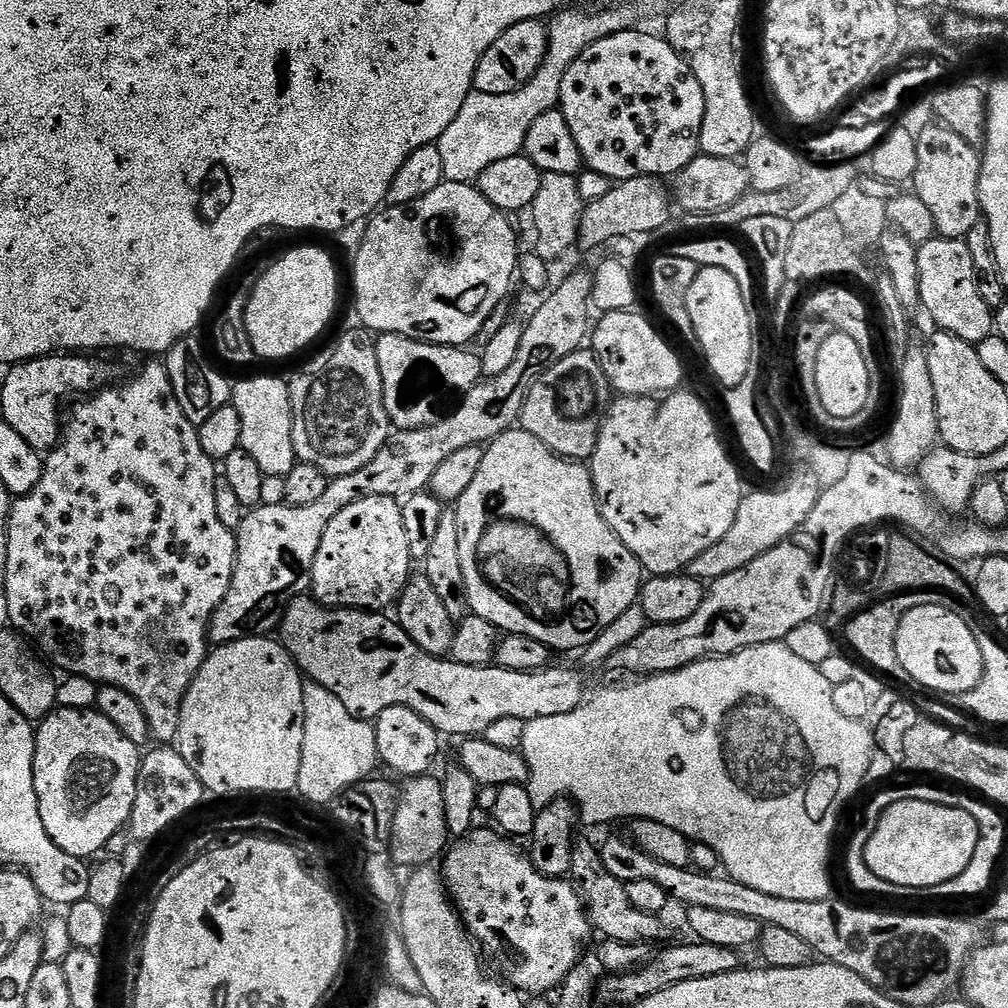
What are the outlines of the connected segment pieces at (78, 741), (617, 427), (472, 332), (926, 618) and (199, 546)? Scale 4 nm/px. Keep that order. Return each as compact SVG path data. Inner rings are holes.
M57 707L39 721L35 734L36 749L34 750L34 766L32 767L34 770L34 790L38 794L38 810L42 814L42 826L46 826L46 834L50 834L54 846L66 850L66 854L89 858L88 856L94 855L95 852L103 853L106 842L110 842L110 838L114 838L114 834L121 832L132 816L134 798L138 790L138 774L140 773L140 761L142 759L141 749L134 742L130 742L130 738L123 736L114 726L114 722L110 722L95 710L84 711L82 709Z
M677 390L666 398L620 396L608 405L598 434L590 471L602 518L638 558L645 573L674 576L683 573L698 554L710 550L734 526L742 499L740 472L728 457L712 412L692 392Z
M443 183L430 190L426 198L418 198L418 202L409 204L393 204L377 211L367 221L368 229L360 240L360 249L356 252L356 265L352 268L352 284L356 287L356 312L360 315L359 323L369 333L398 334L411 340L421 340L427 344L446 344L449 346L468 346L476 339L476 335L482 329L483 323L494 308L503 300L509 299L508 291L512 288L512 278L517 275L518 251L516 252L516 232L507 215L498 211L486 197L472 184Z
M920 602L906 618L902 618L902 626L898 626L898 662L906 666L906 674L910 674L912 684L921 684L932 692L945 692L951 698L957 698L964 692L974 690L983 674L982 653L978 650L978 638L972 633L973 625L967 624L956 612L940 602Z
M163 363L148 364L133 380L128 380L125 384L119 384L117 383L115 386L109 386L97 391L91 398L81 399L77 403L81 404L69 416L67 413L66 423L63 425L59 444L44 456L44 469L42 470L42 478L38 478L38 486L34 486L34 490L30 490L30 494L15 497L11 501L10 511L8 513L6 606L8 607L8 619L11 627L27 637L49 661L52 659L58 667L65 668L65 673L88 678L99 686L126 690L126 694L130 694L136 699L138 706L142 706L142 710L146 714L146 722L150 722L152 740L159 742L161 745L168 746L180 735L180 707L184 701L184 695L186 694L186 690L190 690L190 686L194 682L194 678L198 674L202 662L208 657L210 651L208 621L211 620L214 610L218 610L222 598L226 598L226 590L230 590L230 582L234 578L234 570L236 569L236 534L233 529L222 526L222 521L218 518L217 504L214 502L214 490L216 489L216 481L218 479L217 461L211 460L206 454L206 450L202 450L202 442L200 441L197 425L192 424L190 418L186 418L186 414L182 414L182 406L178 406L178 398L174 394L174 386L170 382L170 374L168 373L167 367Z

